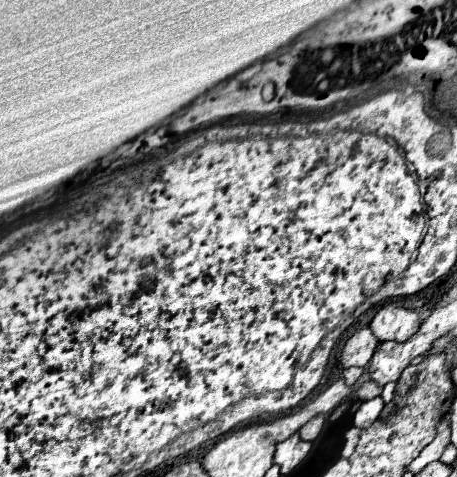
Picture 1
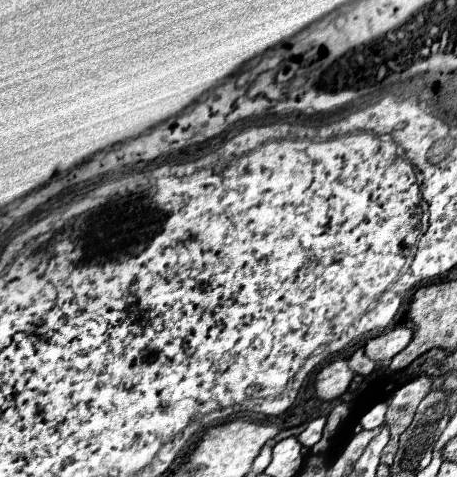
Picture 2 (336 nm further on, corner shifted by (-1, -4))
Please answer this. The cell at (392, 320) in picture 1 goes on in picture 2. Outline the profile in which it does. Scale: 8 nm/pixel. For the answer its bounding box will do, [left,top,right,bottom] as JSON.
[365,327,413,363]

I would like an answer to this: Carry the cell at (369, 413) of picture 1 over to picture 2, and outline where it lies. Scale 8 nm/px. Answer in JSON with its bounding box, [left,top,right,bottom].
[361,401,387,429]

